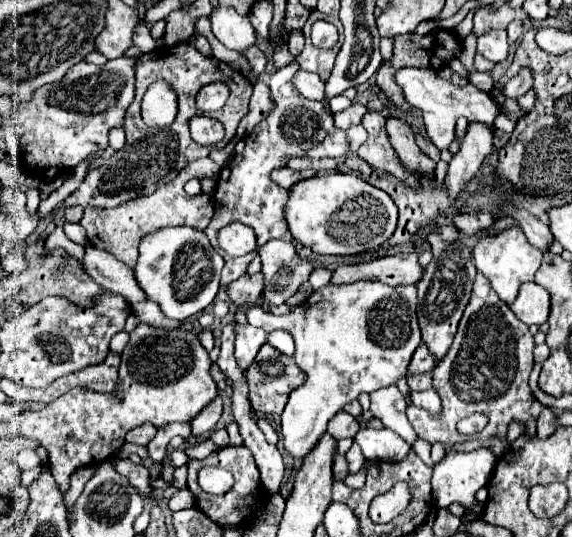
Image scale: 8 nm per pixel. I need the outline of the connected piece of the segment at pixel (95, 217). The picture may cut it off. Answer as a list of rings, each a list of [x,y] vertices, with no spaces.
[[[202,158],[186,164],[182,172],[176,176],[174,182],[158,188],[152,196],[142,196],[128,200],[116,208],[86,208],[84,218],[80,224],[88,234],[88,242],[96,248],[102,248],[114,254],[118,260],[128,264],[130,268],[136,266],[138,260],[138,244],[144,236],[166,228],[166,226],[190,226],[196,230],[204,230],[214,214],[214,198],[212,196],[188,196],[184,194],[184,184],[190,178],[198,176],[214,176],[220,172],[220,166],[212,158]]]

